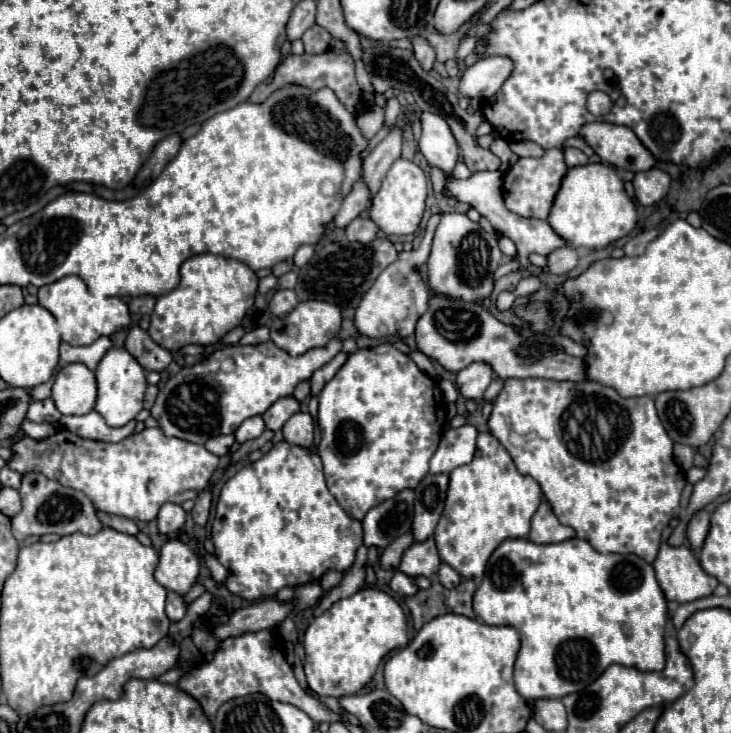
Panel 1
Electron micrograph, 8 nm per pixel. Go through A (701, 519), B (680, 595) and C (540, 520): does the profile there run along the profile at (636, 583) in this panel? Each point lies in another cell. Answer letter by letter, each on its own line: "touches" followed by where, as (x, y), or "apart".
A: apart
B: touches (660, 585)
C: touches (548, 543)

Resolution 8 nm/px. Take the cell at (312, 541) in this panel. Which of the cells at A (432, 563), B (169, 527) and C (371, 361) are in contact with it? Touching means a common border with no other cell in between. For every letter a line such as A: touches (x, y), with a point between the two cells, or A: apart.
A: apart
B: apart
C: touches (331, 493)

